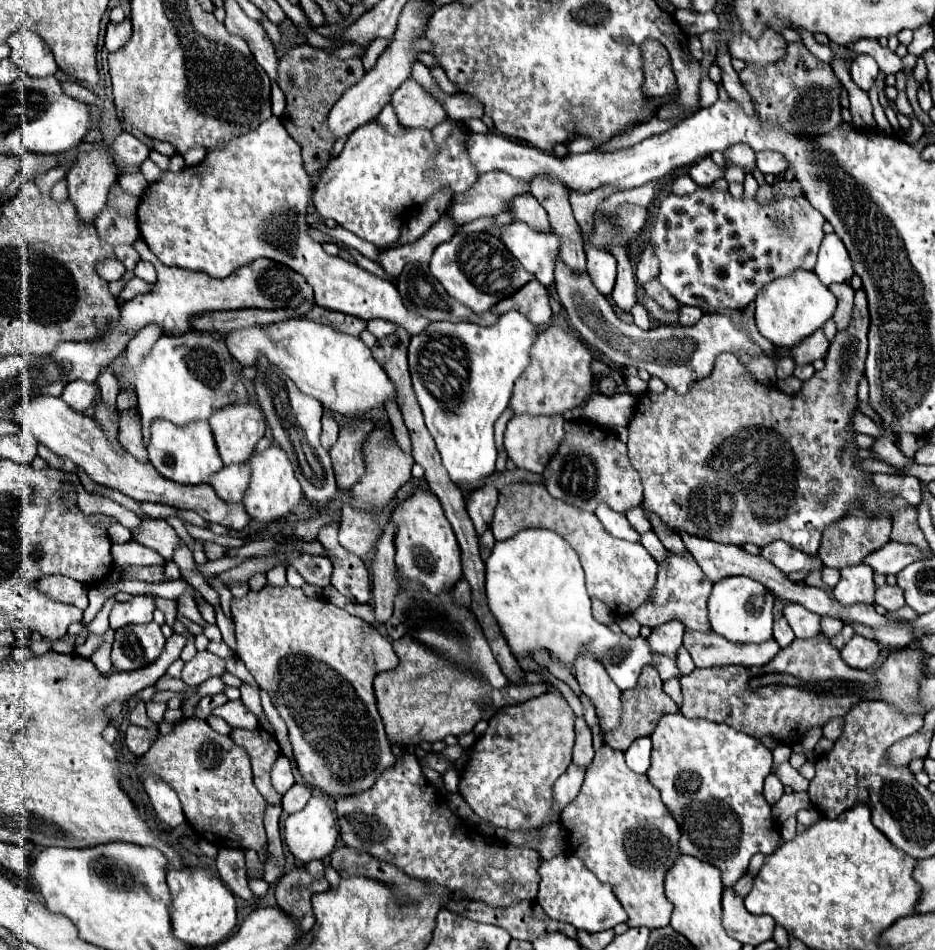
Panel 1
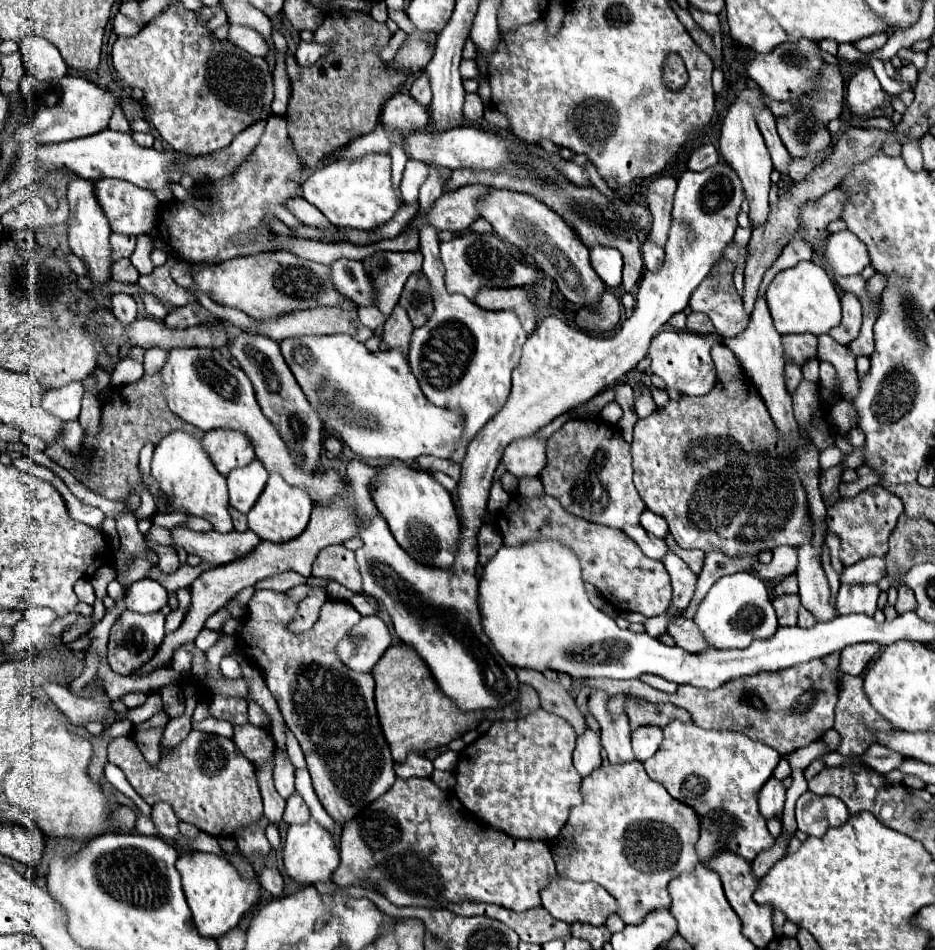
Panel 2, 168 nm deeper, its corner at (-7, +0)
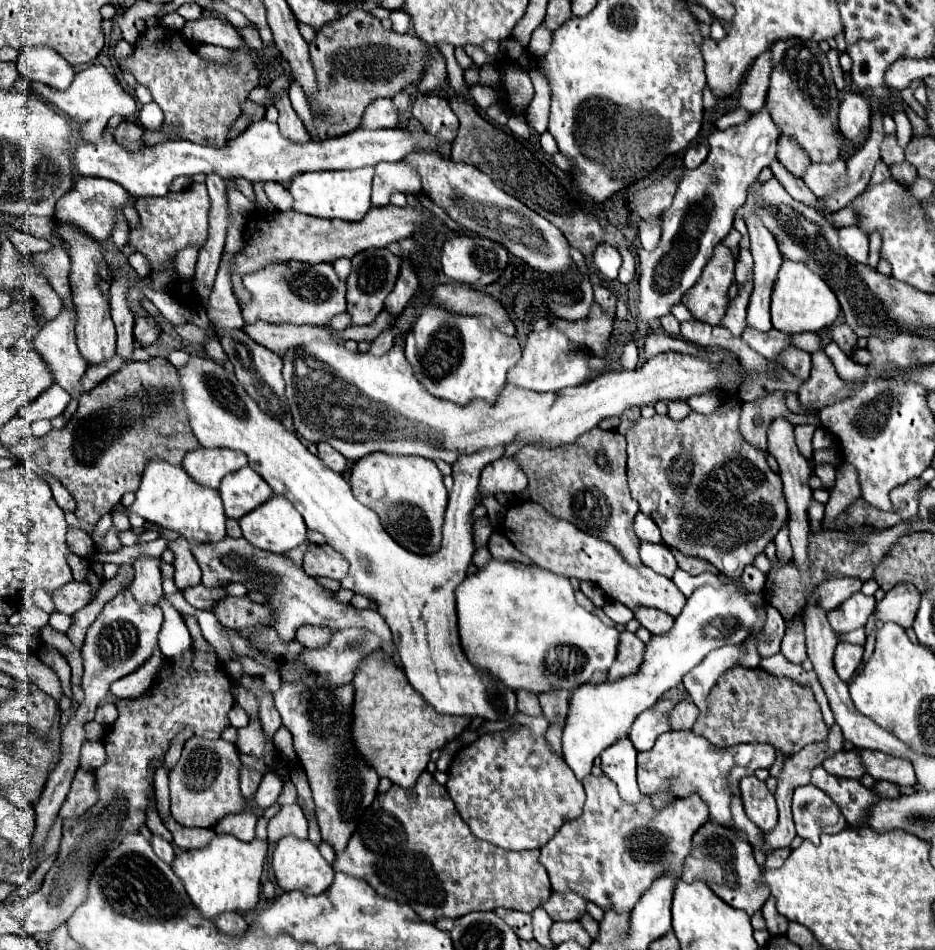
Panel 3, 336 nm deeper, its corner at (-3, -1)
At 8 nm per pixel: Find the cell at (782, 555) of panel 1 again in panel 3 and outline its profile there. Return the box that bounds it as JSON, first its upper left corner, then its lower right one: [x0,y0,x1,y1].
[740,564,766,594]

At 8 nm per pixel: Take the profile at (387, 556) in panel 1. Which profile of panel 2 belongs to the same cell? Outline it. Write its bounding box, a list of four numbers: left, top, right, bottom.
[340,615,390,671]

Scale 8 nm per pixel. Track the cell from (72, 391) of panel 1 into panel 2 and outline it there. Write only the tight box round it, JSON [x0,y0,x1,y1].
[44,381,84,421]

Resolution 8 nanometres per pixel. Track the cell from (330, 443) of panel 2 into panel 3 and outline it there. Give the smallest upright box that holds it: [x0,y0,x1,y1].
[318,442,346,472]

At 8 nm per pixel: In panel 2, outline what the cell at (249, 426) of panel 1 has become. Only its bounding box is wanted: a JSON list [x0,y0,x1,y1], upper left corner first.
[204,429,256,475]

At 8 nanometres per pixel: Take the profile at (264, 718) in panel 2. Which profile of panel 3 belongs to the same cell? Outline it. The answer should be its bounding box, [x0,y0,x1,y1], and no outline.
[228,706,248,728]

